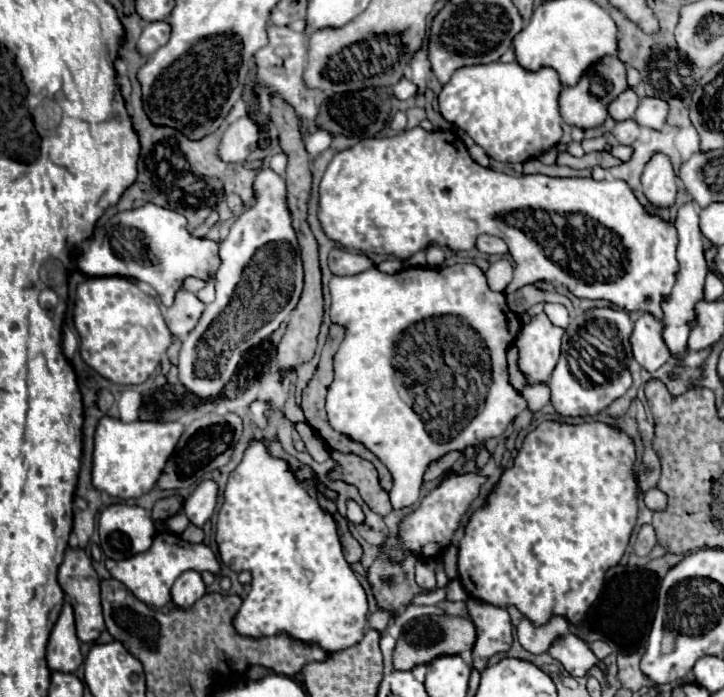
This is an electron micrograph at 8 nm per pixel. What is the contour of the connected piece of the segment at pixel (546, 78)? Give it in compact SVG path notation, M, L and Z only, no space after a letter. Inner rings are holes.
M516 61L514 63L490 63L490 65L468 65L458 69L452 79L442 87L438 95L440 113L452 125L464 129L488 157L502 163L524 163L546 153L550 147L558 145L562 137L562 117L558 111L558 95L562 83L558 73L550 67L536 73L524 71Z

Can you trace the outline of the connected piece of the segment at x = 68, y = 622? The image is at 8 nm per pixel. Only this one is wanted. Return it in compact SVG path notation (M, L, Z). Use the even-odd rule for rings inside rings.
M68 601L64 603L62 613L50 633L46 661L52 671L60 671L60 673L74 673L84 661L80 651L80 639L76 637L76 629L74 629L72 605Z

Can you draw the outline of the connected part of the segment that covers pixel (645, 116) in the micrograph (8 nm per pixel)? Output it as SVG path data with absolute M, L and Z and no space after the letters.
M644 97L640 99L640 105L636 109L636 121L638 125L650 127L650 129L662 129L666 125L670 105L660 97Z

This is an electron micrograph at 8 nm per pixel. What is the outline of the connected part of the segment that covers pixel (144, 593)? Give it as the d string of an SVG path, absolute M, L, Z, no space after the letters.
M160 531L154 537L154 543L146 553L138 553L138 555L132 555L128 559L122 559L122 561L106 559L106 569L114 579L124 583L140 601L146 601L146 605L160 609L160 607L170 603L170 587L184 571L194 569L198 573L210 571L210 573L218 575L220 561L208 545L204 545L204 543L194 545L194 543L180 539L178 535L174 535L170 531Z

